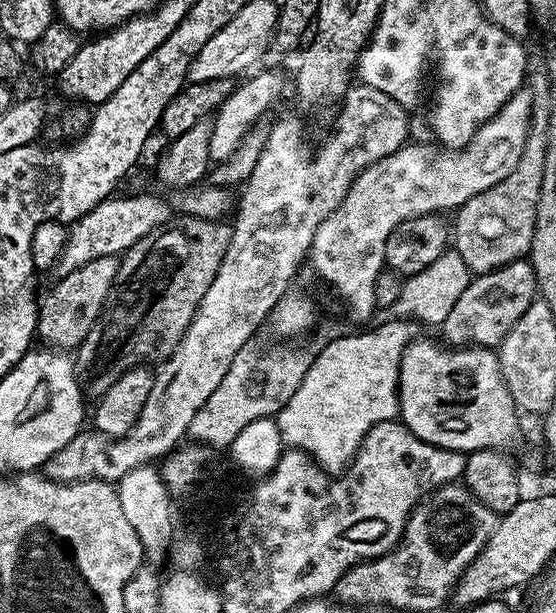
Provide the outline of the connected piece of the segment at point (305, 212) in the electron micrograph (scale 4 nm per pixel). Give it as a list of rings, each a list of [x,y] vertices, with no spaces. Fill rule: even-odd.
[[[361,83],[355,84],[346,90],[337,109],[334,130],[330,138],[315,151],[314,157],[310,157],[310,149],[302,138],[302,125],[296,118],[286,117],[274,126],[269,126],[264,151],[252,175],[241,186],[242,198],[236,201],[238,218],[232,221],[234,234],[228,243],[228,251],[224,251],[220,271],[216,271],[216,279],[212,279],[212,287],[208,287],[188,331],[182,336],[182,342],[155,372],[152,395],[148,395],[148,403],[144,403],[144,411],[140,411],[138,421],[123,437],[106,437],[97,431],[77,433],[63,449],[46,460],[44,473],[50,480],[116,483],[128,475],[128,471],[157,462],[179,448],[180,442],[187,436],[189,424],[204,403],[208,403],[209,396],[219,387],[224,375],[227,375],[236,353],[257,334],[254,332],[265,321],[267,324],[279,301],[291,292],[290,284],[294,281],[298,264],[307,260],[310,244],[320,223],[324,223],[324,219],[328,219],[328,215],[340,207],[344,195],[348,195],[350,184],[358,178],[360,171],[407,144],[409,137],[406,136],[410,133],[410,121],[405,113],[407,110],[396,103],[396,99],[384,95],[384,91],[376,91],[376,87]]]

